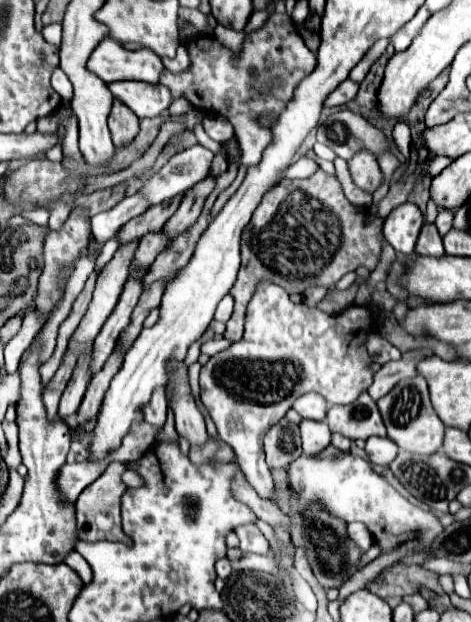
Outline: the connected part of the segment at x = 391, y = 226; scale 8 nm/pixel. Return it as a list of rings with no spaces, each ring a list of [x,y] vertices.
[[[414,203],[398,205],[384,221],[384,237],[386,241],[400,253],[410,255],[414,253],[418,233],[424,225],[424,215]]]

